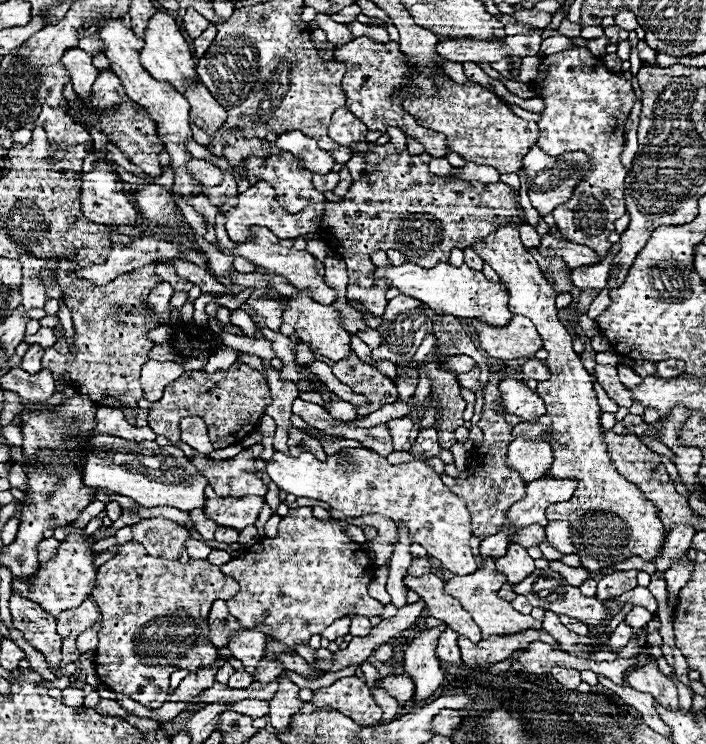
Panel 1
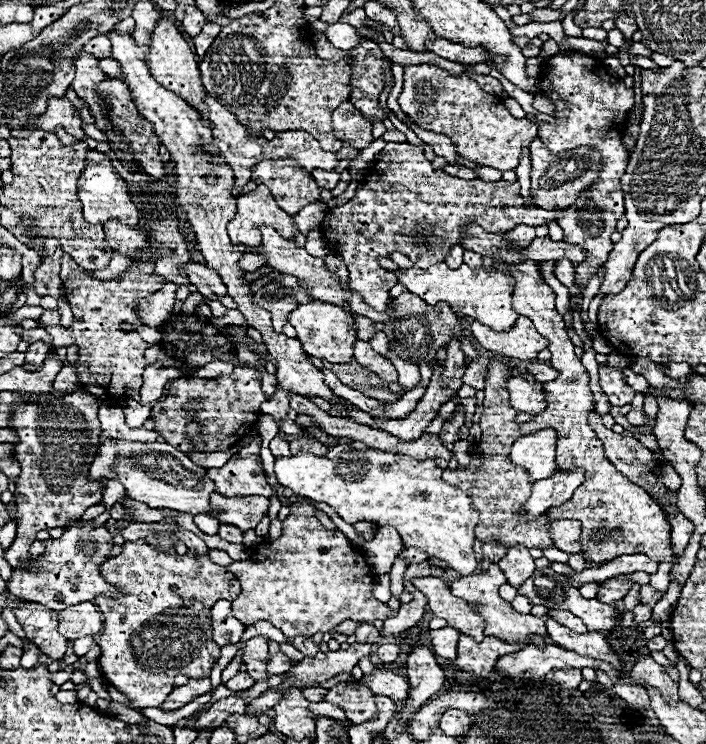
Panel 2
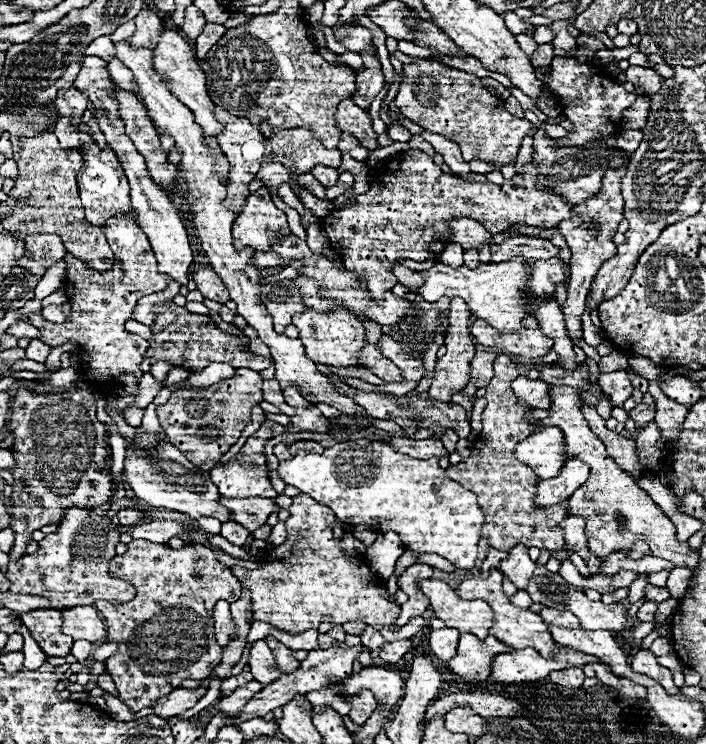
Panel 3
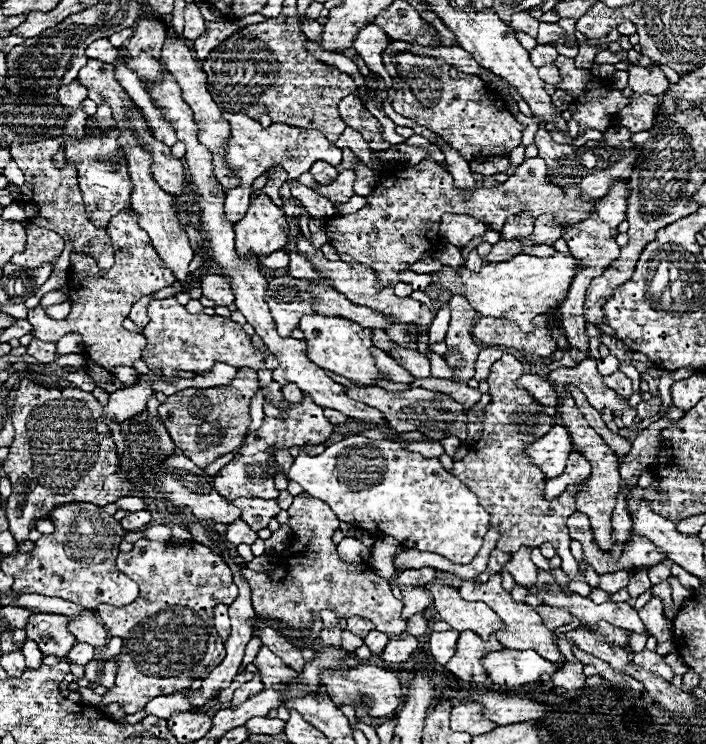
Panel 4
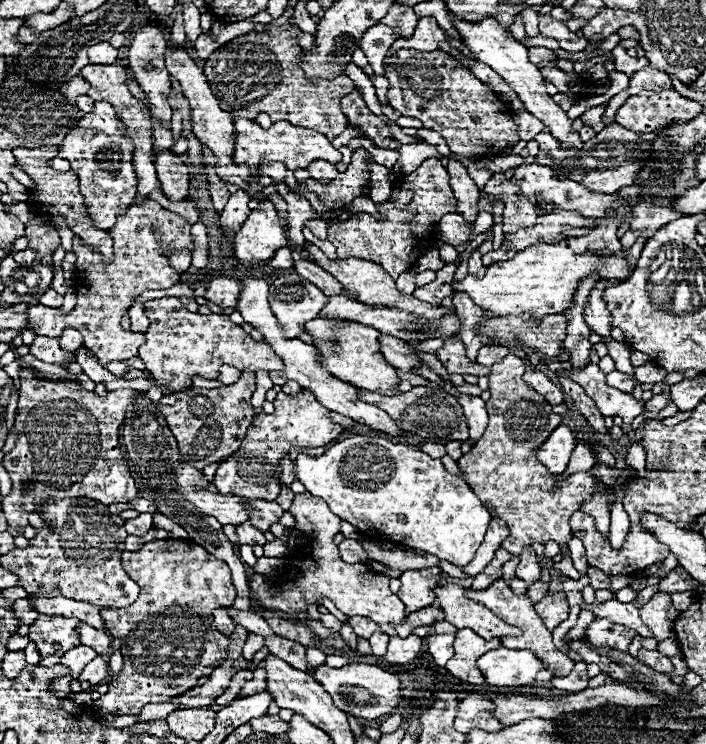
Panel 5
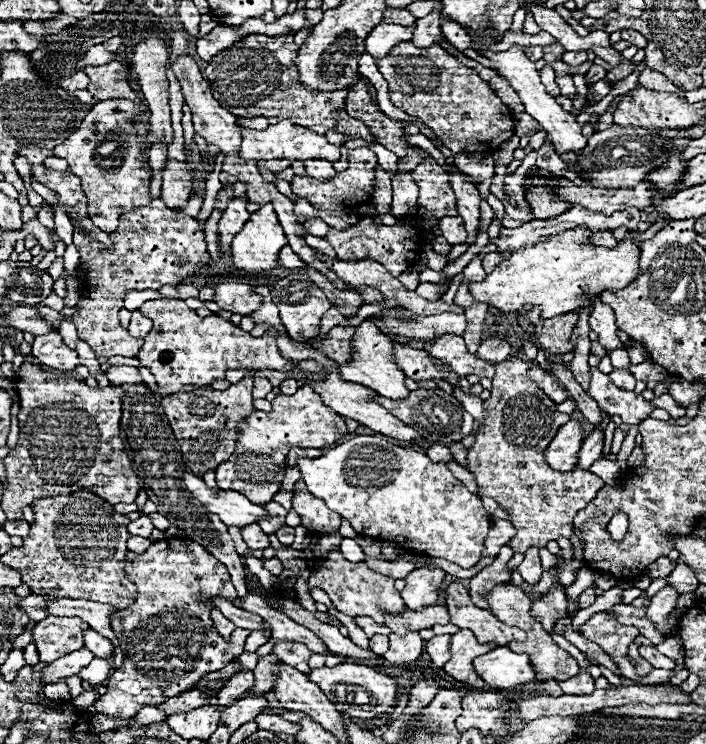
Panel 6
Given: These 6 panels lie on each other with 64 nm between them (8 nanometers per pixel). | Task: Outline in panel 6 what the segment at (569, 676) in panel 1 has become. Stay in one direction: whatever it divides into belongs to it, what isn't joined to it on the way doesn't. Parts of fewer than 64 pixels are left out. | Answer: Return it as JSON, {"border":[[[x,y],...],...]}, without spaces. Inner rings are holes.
{"border":[[[582,670],[578,676],[574,676],[570,680],[560,682],[560,686],[562,686],[564,694],[588,694],[588,692],[594,692],[594,680],[586,670]]]}

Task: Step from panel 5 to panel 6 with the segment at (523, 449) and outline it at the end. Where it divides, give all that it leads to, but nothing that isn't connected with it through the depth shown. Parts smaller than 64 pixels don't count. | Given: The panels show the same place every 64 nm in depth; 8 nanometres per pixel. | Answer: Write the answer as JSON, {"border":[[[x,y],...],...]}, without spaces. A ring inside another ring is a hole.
{"border":[[[520,360],[520,374],[496,374],[492,382],[492,396],[484,400],[484,424],[478,428],[476,442],[468,450],[468,470],[476,476],[480,486],[480,496],[494,498],[502,508],[508,510],[510,522],[516,528],[516,536],[508,542],[514,552],[526,552],[530,546],[542,548],[550,540],[558,540],[560,536],[570,538],[576,514],[586,508],[586,504],[596,496],[600,488],[604,488],[602,478],[588,470],[572,470],[560,472],[552,470],[546,462],[546,448],[556,436],[558,428],[570,420],[568,414],[556,410],[556,404],[536,386],[536,382],[528,376],[528,362]]]}

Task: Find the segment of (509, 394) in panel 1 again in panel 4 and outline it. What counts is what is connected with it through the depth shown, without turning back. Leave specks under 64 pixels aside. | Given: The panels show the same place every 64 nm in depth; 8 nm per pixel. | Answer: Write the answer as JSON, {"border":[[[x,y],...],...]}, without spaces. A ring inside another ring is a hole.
{"border":[[[524,374],[524,376],[520,376],[518,386],[526,388],[544,406],[556,406],[558,404],[558,392],[554,390],[554,386],[548,380],[544,380],[538,374]]]}

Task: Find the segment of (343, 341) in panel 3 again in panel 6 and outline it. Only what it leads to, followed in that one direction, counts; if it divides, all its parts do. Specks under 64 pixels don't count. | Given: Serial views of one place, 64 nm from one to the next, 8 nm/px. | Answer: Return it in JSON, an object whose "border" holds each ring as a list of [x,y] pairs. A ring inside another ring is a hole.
{"border":[[[364,320],[358,328],[356,328],[356,334],[352,338],[352,362],[350,364],[344,364],[344,366],[338,366],[338,374],[348,380],[348,382],[356,382],[356,384],[362,384],[366,388],[372,388],[376,390],[380,396],[390,396],[392,400],[402,400],[410,394],[410,390],[406,388],[406,374],[398,368],[398,364],[394,362],[394,356],[392,356],[392,344],[390,340],[374,326],[374,322],[370,320]]]}

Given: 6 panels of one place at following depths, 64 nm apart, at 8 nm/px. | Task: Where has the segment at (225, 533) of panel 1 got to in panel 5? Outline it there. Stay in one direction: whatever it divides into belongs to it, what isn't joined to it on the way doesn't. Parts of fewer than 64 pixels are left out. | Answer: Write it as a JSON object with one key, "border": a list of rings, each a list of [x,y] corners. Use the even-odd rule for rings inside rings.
{"border":[[[250,522],[236,526],[236,534],[238,534],[240,544],[248,544],[248,546],[264,546],[264,544],[268,542],[268,540],[264,538],[264,534],[262,534],[258,528],[254,528]]]}

